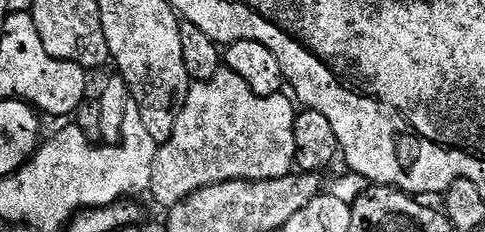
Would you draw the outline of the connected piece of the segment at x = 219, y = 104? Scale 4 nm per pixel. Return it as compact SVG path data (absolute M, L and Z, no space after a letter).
M222 67L210 80L196 81L166 144L158 147L147 189L165 210L212 184L232 180L274 180L294 171L294 101L285 94L260 96L230 68Z

